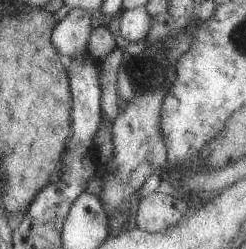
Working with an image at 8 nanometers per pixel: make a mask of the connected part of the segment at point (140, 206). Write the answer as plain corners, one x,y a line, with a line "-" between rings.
153,191
138,199
135,205
136,228
146,233
163,231
163,229
175,225
183,217
189,209
189,202

